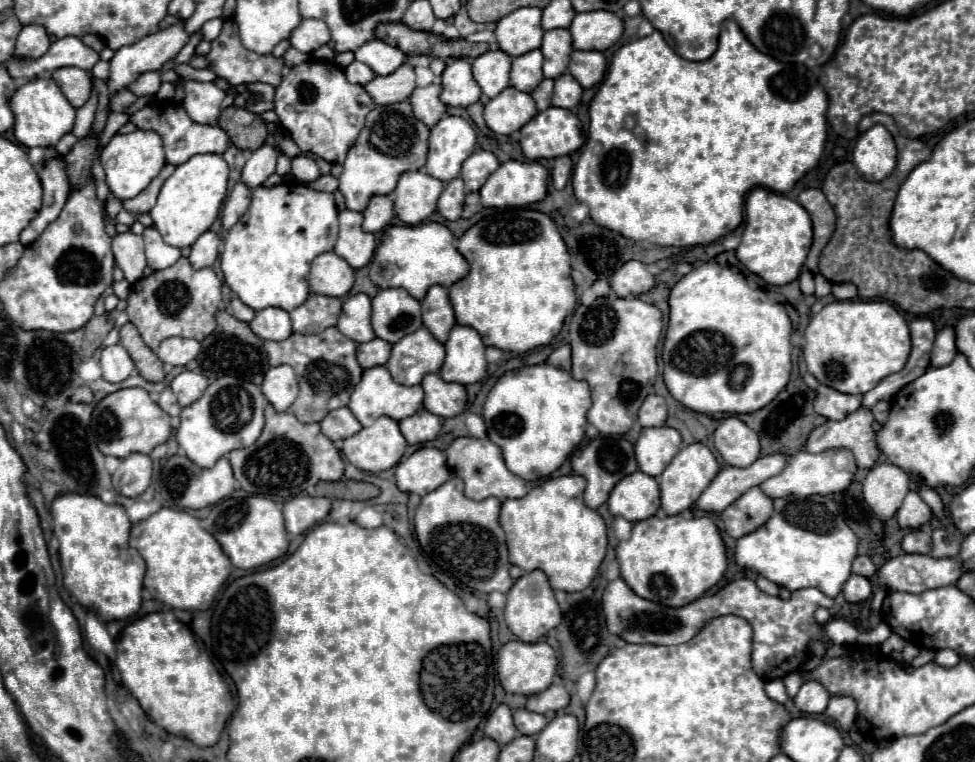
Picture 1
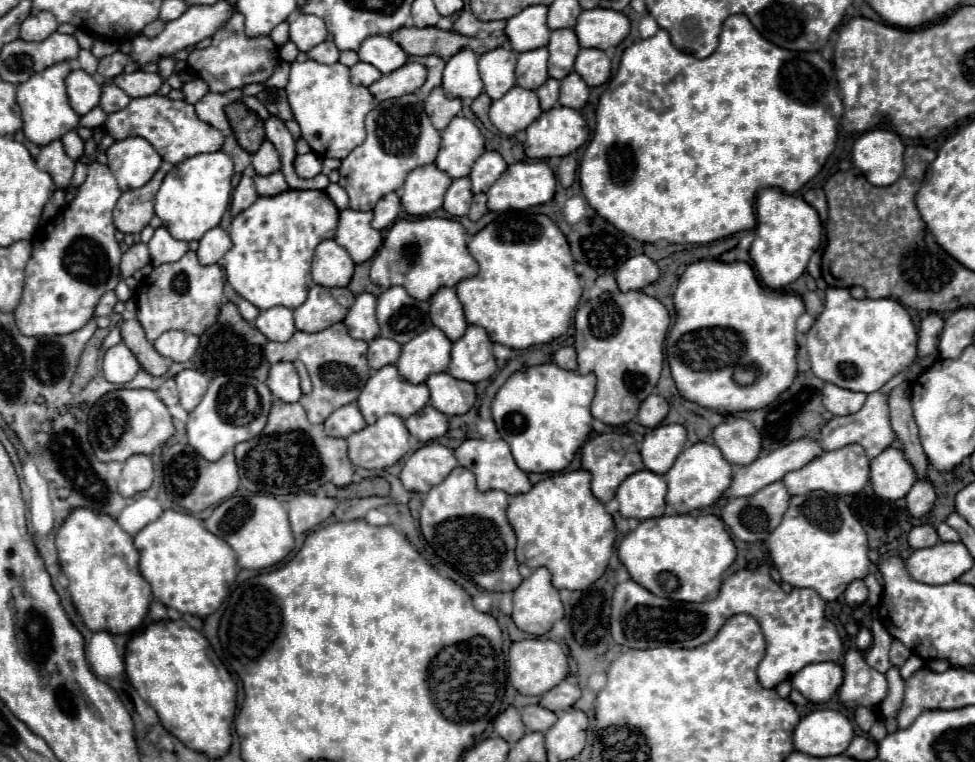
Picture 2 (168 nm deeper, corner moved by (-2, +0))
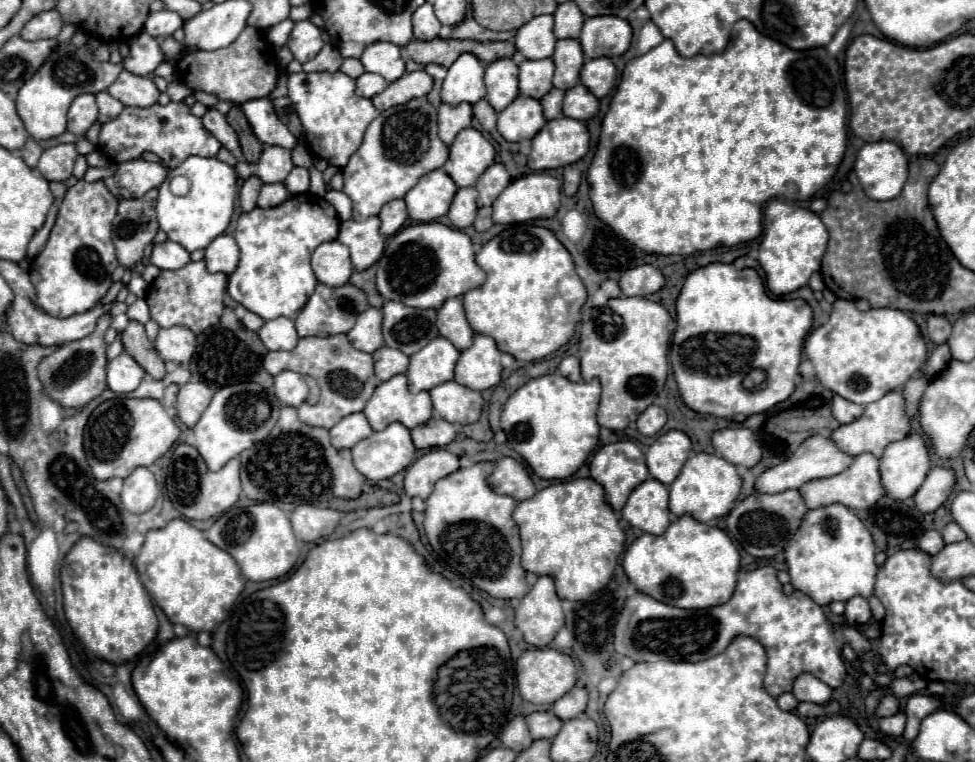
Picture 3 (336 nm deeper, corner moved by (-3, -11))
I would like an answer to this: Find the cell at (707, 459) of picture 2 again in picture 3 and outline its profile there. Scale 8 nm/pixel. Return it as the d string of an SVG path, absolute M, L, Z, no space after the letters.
M695 454L691 456L683 468L681 474L675 478L675 482L669 486L669 510L677 516L689 514L699 522L709 522L713 518L725 516L741 490L741 478L731 462L725 462L725 458L717 454Z

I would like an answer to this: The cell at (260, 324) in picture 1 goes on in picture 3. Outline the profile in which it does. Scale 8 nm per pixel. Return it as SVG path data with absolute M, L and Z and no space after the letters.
M285 316L267 320L259 330L259 338L267 350L293 350L299 340L293 320Z

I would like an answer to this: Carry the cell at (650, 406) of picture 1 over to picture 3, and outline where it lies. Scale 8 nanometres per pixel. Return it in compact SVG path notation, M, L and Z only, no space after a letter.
M649 406L639 418L637 418L637 430L643 436L655 436L667 422L667 412L659 406Z

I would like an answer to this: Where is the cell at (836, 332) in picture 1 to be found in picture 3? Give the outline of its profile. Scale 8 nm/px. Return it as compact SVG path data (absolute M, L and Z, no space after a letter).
M837 300L827 324L813 330L805 340L805 354L813 362L817 380L855 404L869 404L903 386L927 360L927 344L917 324L901 310L871 308L861 312L853 300Z

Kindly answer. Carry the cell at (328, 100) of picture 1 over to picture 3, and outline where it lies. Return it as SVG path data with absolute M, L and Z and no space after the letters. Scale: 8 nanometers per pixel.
M317 72L317 74L289 74L289 98L295 106L295 112L303 124L305 140L309 150L327 160L329 164L343 168L349 158L357 152L363 142L363 134L369 122L379 114L369 98L361 98L355 94L355 80L345 76L343 72Z

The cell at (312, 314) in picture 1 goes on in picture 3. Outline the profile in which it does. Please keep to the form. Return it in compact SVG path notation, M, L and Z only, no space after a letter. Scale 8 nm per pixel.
M317 284L315 292L311 294L311 298L307 300L307 304L303 306L303 310L299 312L297 320L295 320L295 328L297 328L297 334L301 338L305 336L333 336L333 334L345 334L353 328L353 322L357 318L357 314L365 312L369 308L367 304L367 296L351 286L351 284L345 284L337 290L329 288L329 286L321 286Z

